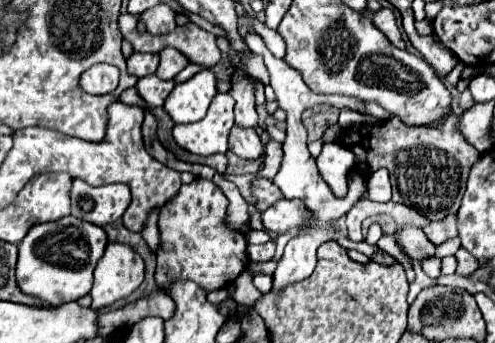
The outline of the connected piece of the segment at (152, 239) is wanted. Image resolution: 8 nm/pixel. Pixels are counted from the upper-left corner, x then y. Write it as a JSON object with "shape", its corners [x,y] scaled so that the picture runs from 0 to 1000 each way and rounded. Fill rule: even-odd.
{"shape":[[[309,618],[309,624],[301,630],[301,647],[297,647],[297,659],[289,665],[289,676],[285,676],[305,735],[313,735],[313,729],[317,729],[317,717],[321,717],[321,671],[317,671],[317,624],[321,624],[321,618]]]}

